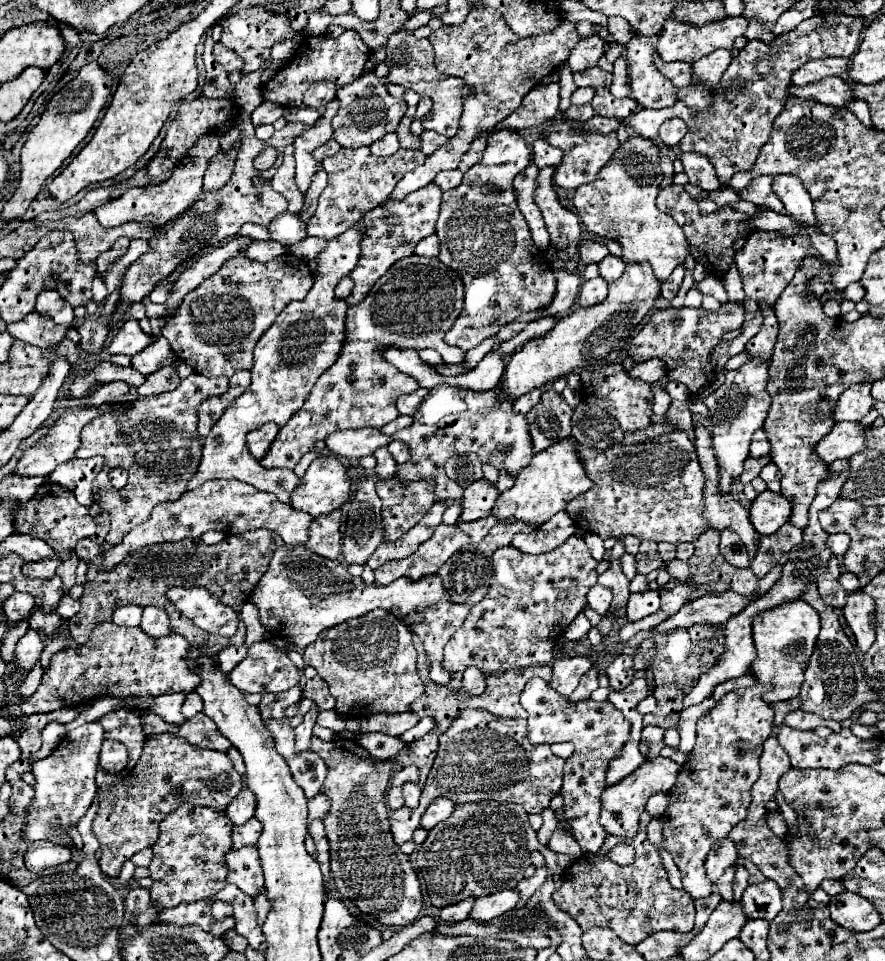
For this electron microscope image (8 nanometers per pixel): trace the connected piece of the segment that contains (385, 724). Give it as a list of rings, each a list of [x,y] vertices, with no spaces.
[[[411,711],[398,714],[371,714],[370,716],[362,717],[360,721],[362,733],[384,732],[391,736],[400,736],[417,723],[418,716],[416,714],[412,716]]]

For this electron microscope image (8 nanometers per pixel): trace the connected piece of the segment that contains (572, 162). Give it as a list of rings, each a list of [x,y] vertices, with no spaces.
[[[556,122],[554,126],[546,128],[546,140],[550,140],[554,146],[564,150],[564,158],[556,168],[554,174],[554,184],[562,188],[578,188],[582,184],[590,184],[598,178],[598,172],[602,166],[612,158],[616,148],[620,146],[616,132],[612,134],[582,134],[582,132],[572,132],[572,122]]]

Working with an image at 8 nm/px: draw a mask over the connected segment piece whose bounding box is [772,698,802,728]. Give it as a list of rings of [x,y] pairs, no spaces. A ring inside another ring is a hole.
[[[792,698],[792,700],[786,700],[786,702],[776,702],[776,704],[772,704],[772,708],[774,708],[774,712],[776,712],[774,726],[776,726],[776,728],[780,728],[780,726],[782,726],[784,716],[786,716],[788,712],[792,712],[792,710],[798,710],[800,706],[802,706],[800,698]]]

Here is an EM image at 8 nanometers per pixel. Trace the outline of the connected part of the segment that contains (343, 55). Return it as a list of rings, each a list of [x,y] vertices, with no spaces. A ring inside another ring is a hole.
[[[346,30],[338,38],[330,38],[330,36],[306,36],[304,42],[302,42],[302,46],[298,48],[296,56],[288,62],[288,66],[280,68],[278,74],[268,84],[262,86],[262,96],[264,96],[264,100],[276,102],[280,106],[300,108],[304,92],[314,82],[326,80],[326,82],[334,82],[336,86],[346,86],[346,84],[350,84],[352,80],[356,80],[362,74],[364,64],[368,62],[368,56],[370,56],[368,46],[352,30]]]

